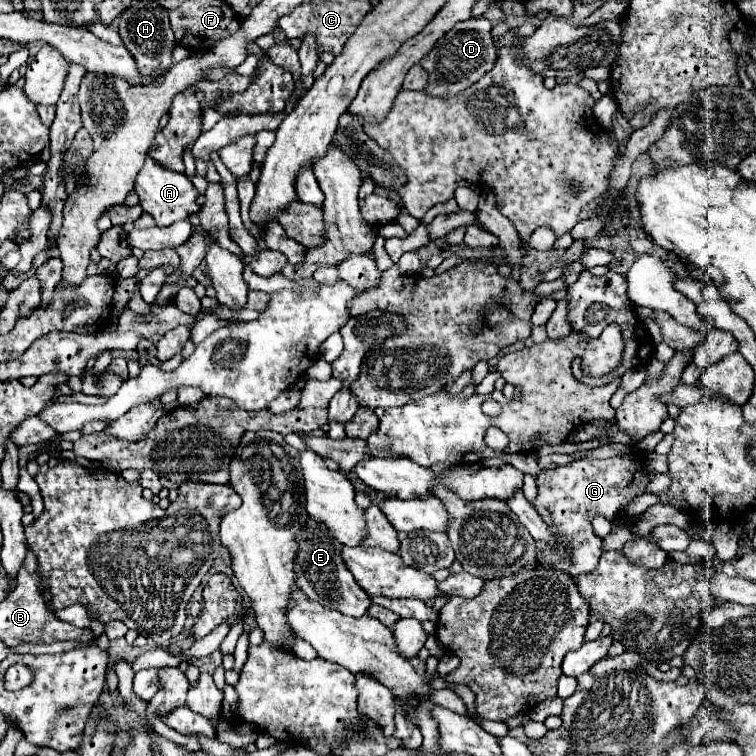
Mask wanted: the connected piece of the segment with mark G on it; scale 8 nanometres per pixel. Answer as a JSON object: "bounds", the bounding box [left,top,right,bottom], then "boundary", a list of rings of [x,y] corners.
{"bounds":[535,453,655,577],"boundary":[[[625,453],[625,455],[617,455],[617,457],[609,457],[609,459],[579,459],[579,461],[573,461],[569,465],[563,465],[563,467],[557,467],[551,471],[541,471],[541,475],[537,477],[539,495],[535,499],[535,509],[547,521],[547,525],[551,525],[551,529],[557,533],[557,537],[561,541],[561,549],[549,549],[549,545],[537,545],[537,553],[541,553],[537,563],[553,567],[553,569],[561,569],[561,571],[569,573],[571,577],[593,571],[597,567],[597,561],[599,561],[603,549],[602,540],[593,533],[591,519],[595,515],[603,515],[609,521],[623,519],[627,505],[635,497],[645,493],[645,489],[653,477],[655,475],[647,469],[645,457],[633,455],[633,453]]]}

